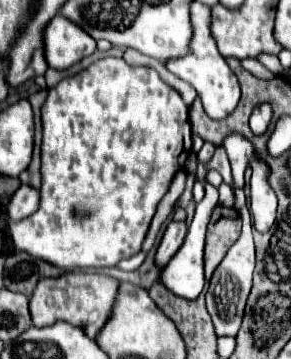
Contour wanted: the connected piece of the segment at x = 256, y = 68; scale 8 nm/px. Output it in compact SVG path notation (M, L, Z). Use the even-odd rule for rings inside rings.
M247 58L247 60L241 60L241 66L247 70L247 72L251 72L255 78L261 78L261 80L271 80L275 74L273 72L269 72L259 60L251 60L251 58Z

